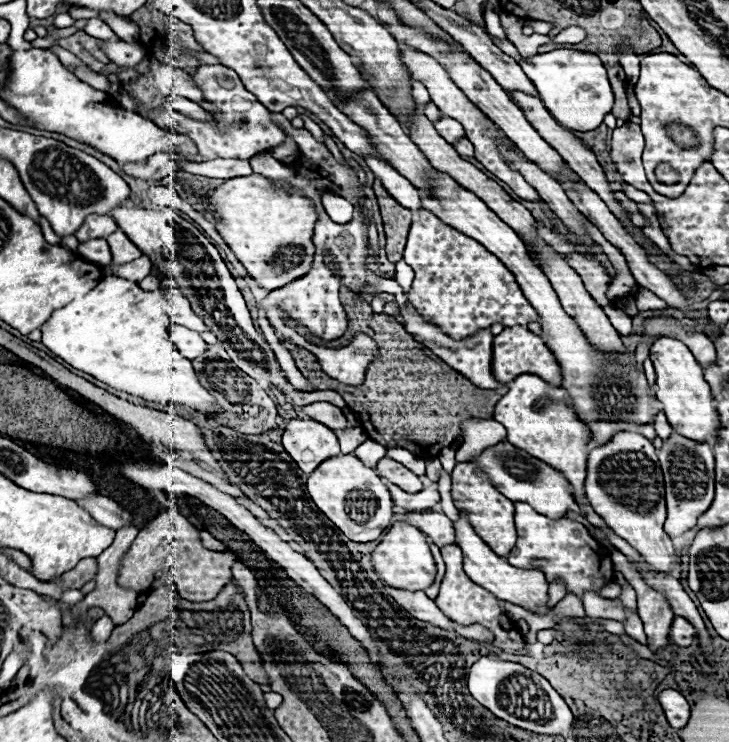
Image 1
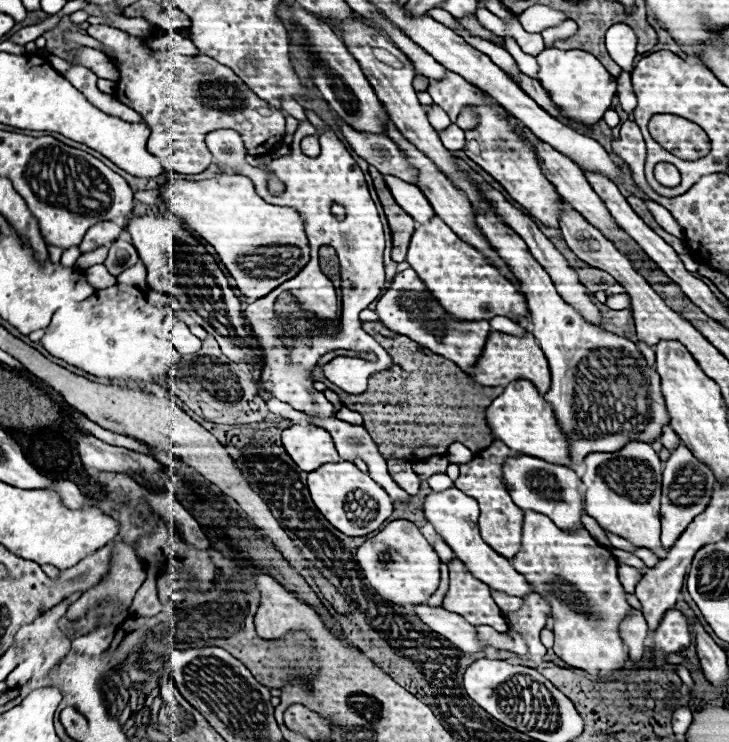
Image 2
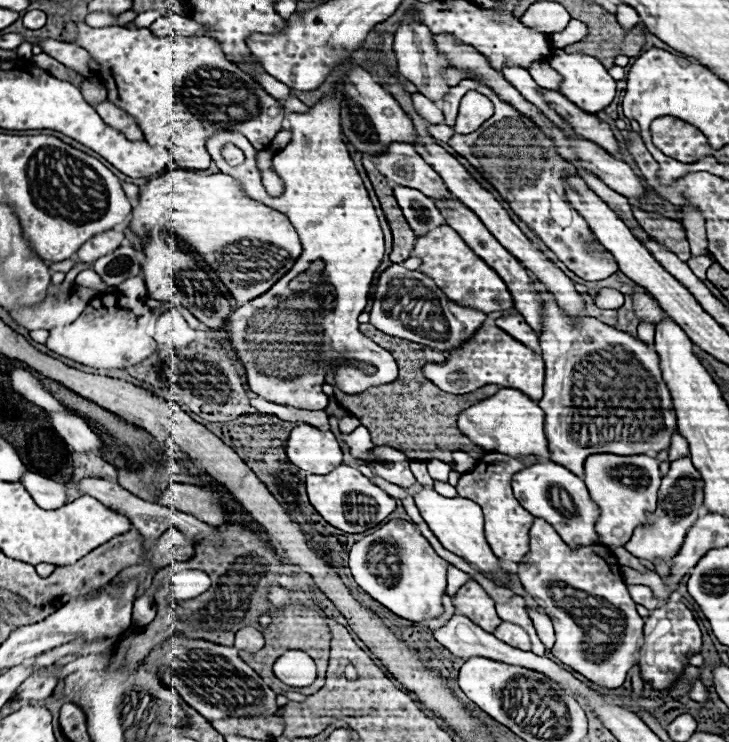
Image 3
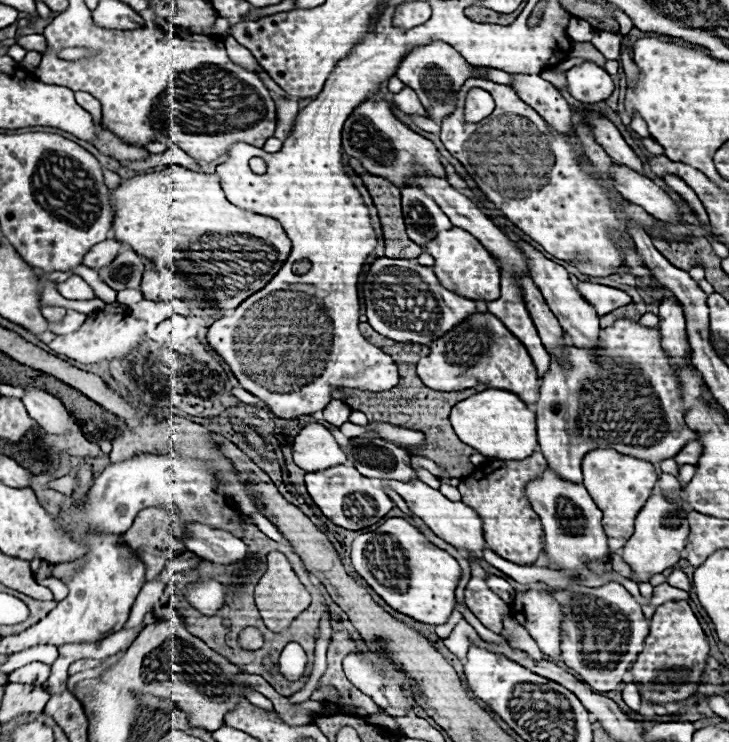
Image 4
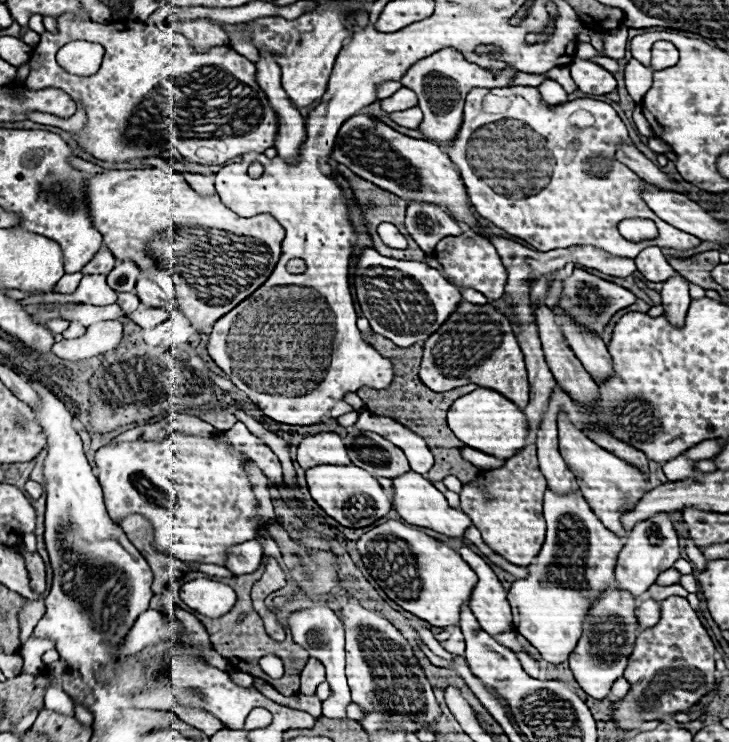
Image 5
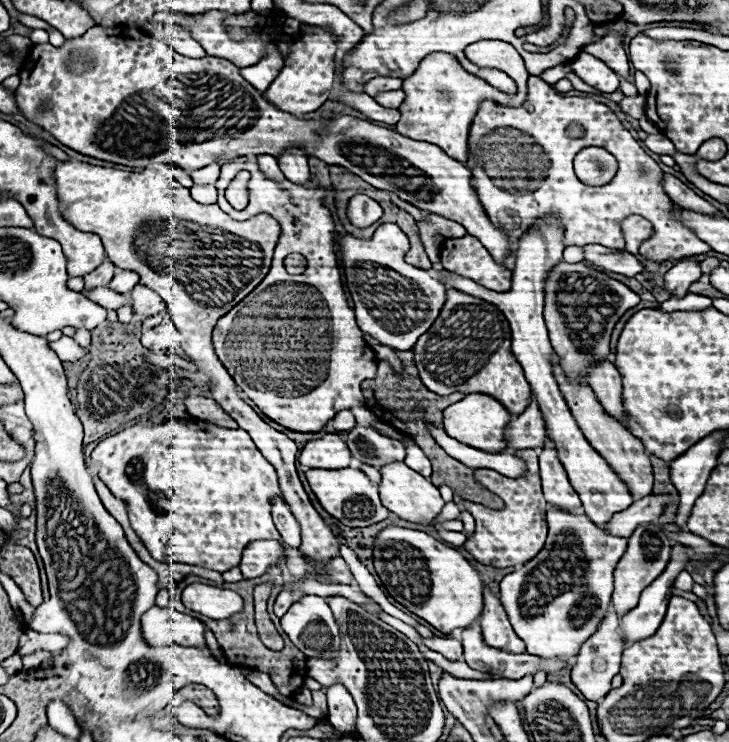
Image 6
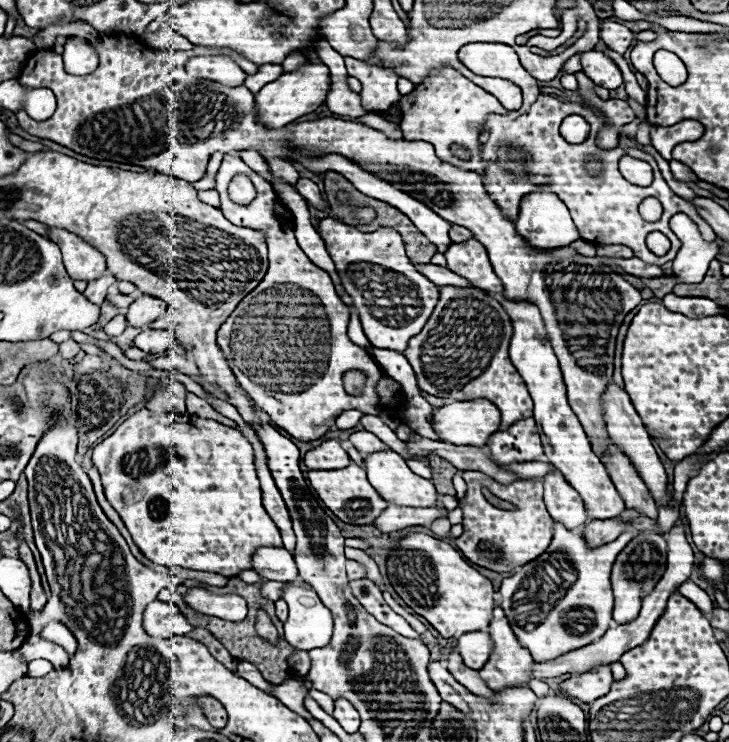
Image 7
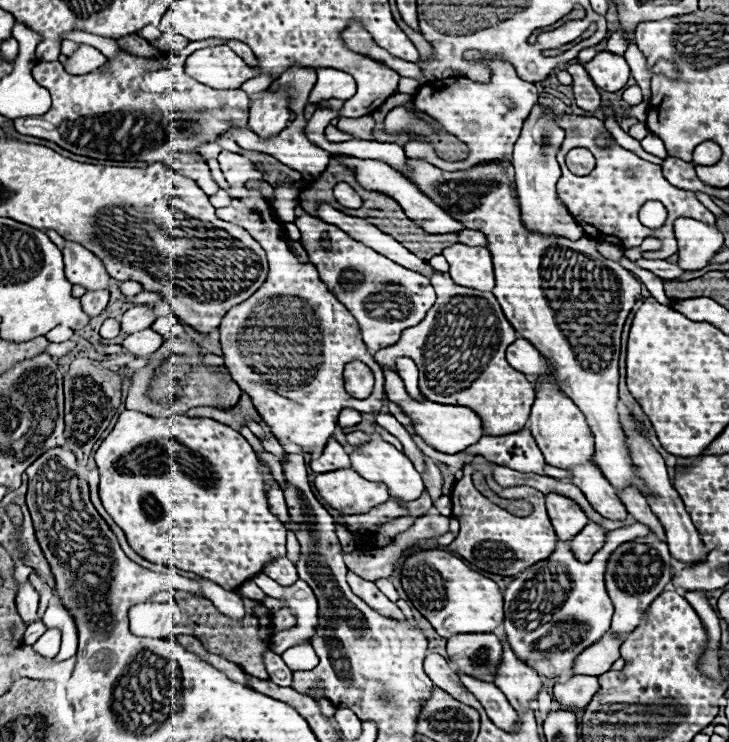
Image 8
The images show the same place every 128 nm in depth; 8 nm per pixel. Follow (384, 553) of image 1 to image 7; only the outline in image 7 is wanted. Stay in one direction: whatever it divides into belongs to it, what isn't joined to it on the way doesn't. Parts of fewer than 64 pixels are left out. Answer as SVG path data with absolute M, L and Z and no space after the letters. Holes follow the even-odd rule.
M408 534L390 548L388 578L400 598L424 616L444 638L458 638L464 632L486 632L494 610L492 582L474 570L466 558L448 542L428 534Z

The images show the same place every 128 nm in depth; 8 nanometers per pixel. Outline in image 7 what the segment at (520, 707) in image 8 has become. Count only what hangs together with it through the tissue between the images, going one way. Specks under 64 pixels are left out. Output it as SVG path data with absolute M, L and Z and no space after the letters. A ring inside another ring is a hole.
M494 608L494 618L488 628L496 648L488 664L480 670L480 676L492 690L498 692L504 688L528 686L532 680L534 660L530 652L518 644L502 608Z

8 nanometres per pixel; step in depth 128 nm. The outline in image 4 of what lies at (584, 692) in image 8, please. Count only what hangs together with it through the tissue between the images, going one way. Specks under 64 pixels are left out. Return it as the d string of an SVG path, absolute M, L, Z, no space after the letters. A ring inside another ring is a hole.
M616 582L600 588L570 586L558 590L554 596L564 610L562 660L596 692L616 690L648 636L648 620L644 618L640 604Z

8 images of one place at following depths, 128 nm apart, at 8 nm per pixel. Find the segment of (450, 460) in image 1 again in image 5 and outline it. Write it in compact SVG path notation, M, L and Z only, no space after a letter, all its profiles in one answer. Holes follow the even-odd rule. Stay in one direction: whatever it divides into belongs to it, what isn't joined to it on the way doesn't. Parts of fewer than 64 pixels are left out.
M404 472L396 478L392 478L392 486L394 486L394 496L392 496L392 504L394 504L394 510L402 516L404 522L408 524L414 524L414 526L424 526L424 528L430 528L430 530L436 530L440 534L446 534L446 536L462 536L466 532L466 528L472 524L470 518L458 510L458 508L450 508L444 494L438 492L430 480L426 480L424 476L416 474L416 472Z

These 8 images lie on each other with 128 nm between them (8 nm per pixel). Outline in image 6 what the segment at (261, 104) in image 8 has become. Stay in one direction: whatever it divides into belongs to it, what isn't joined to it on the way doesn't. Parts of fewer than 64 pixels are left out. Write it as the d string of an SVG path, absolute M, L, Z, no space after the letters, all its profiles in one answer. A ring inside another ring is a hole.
M312 26L312 34L298 32L288 38L290 54L284 60L284 68L276 76L276 80L264 92L264 98L272 102L272 106L280 108L282 112L302 116L308 112L318 110L328 98L334 80L334 54L336 54L336 38L318 26Z

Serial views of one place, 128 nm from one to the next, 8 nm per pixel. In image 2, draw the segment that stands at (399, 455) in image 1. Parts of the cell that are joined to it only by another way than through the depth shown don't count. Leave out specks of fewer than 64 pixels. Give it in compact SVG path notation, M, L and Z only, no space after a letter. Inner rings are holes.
M434 455L426 460L420 462L421 470L424 474L420 474L420 478L422 480L426 480L428 476L435 473L445 473L447 470L447 467L449 465L449 461L447 460L446 456L440 456L440 455Z

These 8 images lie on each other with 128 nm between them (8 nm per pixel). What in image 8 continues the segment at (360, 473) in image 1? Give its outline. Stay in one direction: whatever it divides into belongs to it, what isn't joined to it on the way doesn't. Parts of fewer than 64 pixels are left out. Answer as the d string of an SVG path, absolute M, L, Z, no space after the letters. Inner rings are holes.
M352 468L316 474L314 486L334 510L344 514L368 512L390 498L386 484L364 480Z

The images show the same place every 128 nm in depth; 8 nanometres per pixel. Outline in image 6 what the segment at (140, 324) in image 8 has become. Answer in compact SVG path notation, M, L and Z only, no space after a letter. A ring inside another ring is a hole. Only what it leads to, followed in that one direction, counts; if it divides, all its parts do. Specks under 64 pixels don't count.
M138 284L132 290L132 308L134 308L134 314L142 314L144 318L148 318L148 316L162 312L166 308L166 304L154 290Z

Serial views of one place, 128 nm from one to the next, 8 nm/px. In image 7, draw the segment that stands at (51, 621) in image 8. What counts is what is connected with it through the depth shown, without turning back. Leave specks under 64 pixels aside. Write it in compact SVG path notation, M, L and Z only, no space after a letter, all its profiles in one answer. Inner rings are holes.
M48 622L42 628L40 636L46 638L46 640L52 640L56 644L60 644L68 652L68 656L74 656L74 652L76 652L76 638L72 636L72 632L64 624L60 624L60 622ZM37 659L29 663L27 675L30 677L41 677L53 669L51 662L44 659Z

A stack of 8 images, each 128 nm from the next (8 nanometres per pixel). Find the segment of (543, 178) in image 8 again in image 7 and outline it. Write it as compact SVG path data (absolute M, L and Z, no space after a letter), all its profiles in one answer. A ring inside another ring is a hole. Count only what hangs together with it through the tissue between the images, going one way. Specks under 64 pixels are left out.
M538 188L522 198L516 228L528 240L528 244L534 248L560 248L560 246L568 246L568 244L580 240L578 228L572 222L568 208L550 188Z

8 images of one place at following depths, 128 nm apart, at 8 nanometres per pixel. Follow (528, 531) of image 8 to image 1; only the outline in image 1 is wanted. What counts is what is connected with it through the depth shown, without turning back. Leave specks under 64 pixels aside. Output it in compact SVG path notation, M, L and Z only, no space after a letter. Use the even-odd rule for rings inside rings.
M460 462L452 472L452 500L458 508L468 510L468 518L476 530L476 534L498 554L508 556L508 552L516 544L516 528L514 528L514 504L496 492L488 474L478 468L474 462Z

